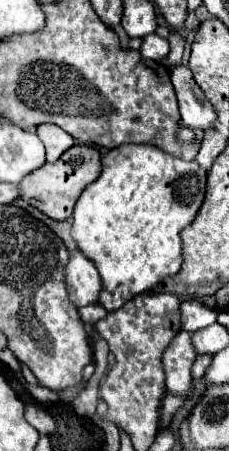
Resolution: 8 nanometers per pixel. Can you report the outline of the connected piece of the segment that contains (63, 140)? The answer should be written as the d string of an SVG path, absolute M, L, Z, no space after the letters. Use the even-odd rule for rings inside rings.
M40 124L36 134L46 146L46 162L56 162L74 144L74 138L54 124Z

